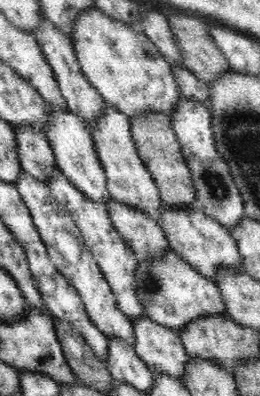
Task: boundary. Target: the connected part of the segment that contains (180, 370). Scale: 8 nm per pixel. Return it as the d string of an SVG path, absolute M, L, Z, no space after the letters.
M149 317L131 320L136 337L135 353L154 371L154 376L167 374L183 378L185 366L191 360L183 340L174 329L152 321Z

